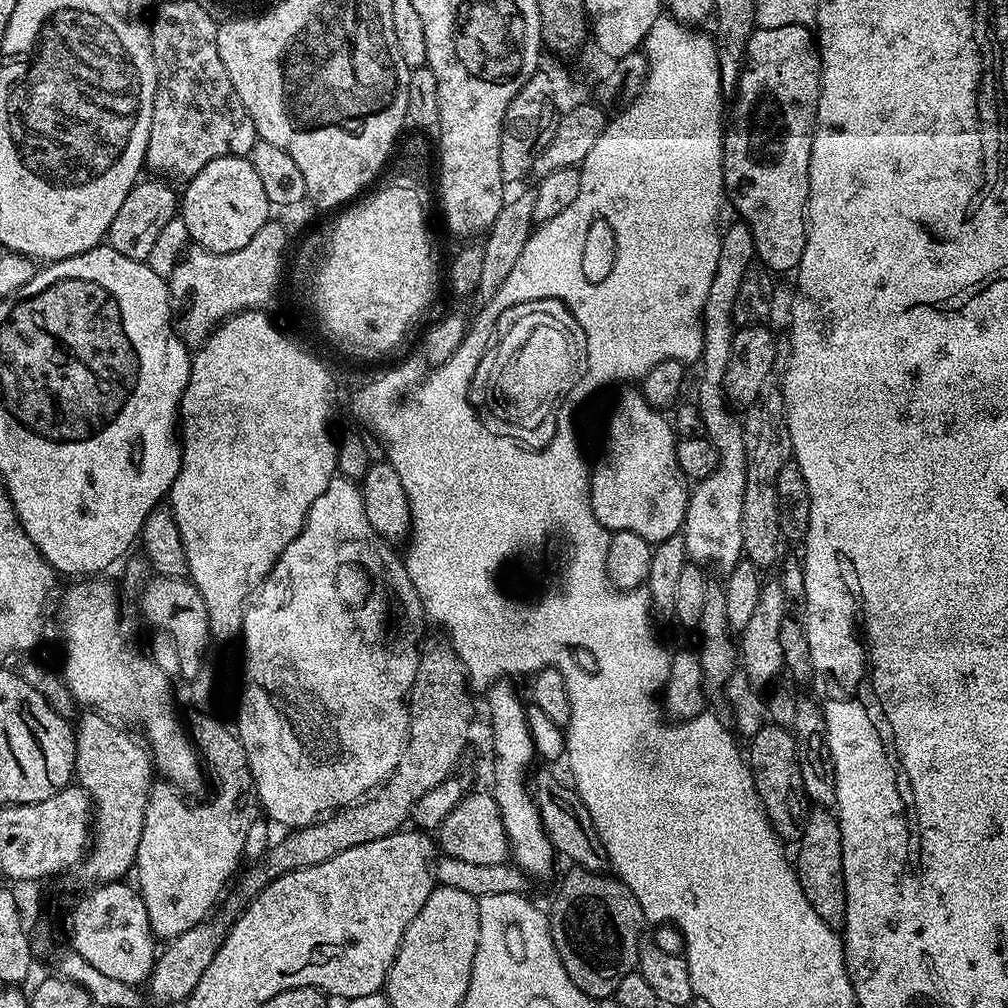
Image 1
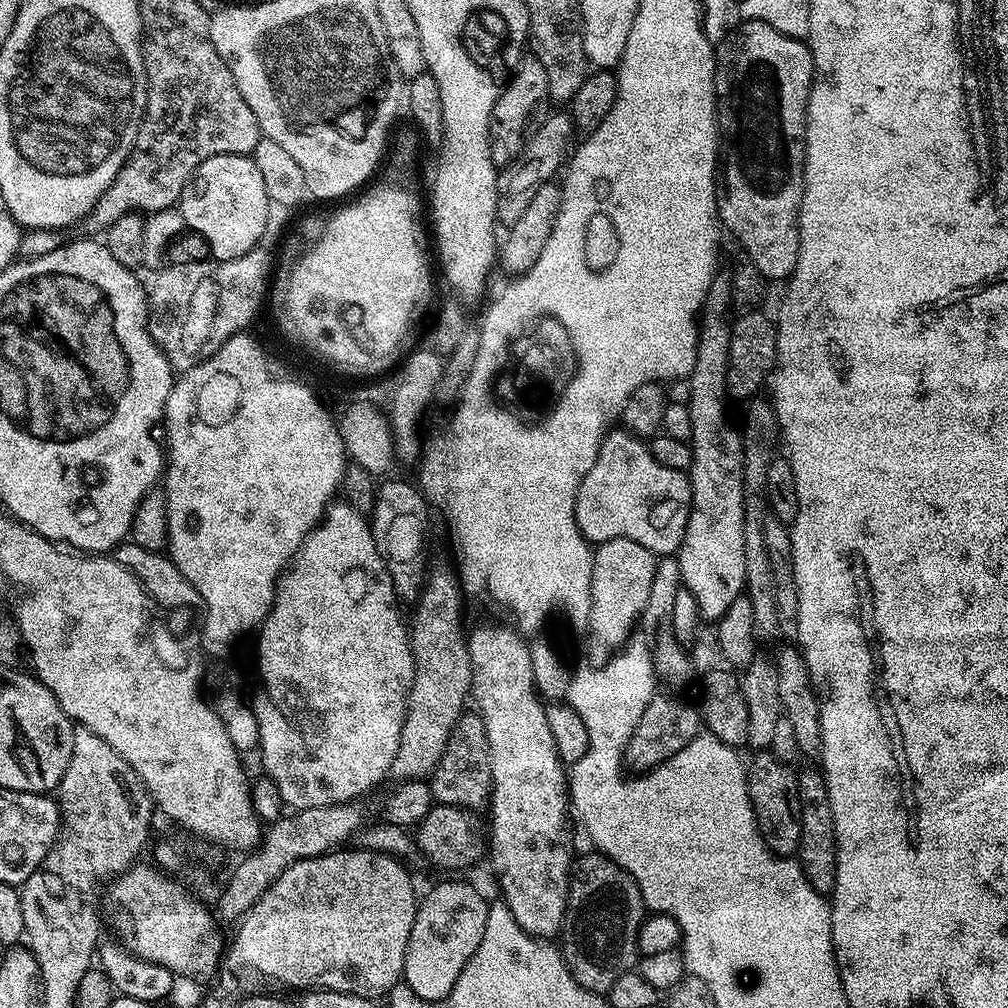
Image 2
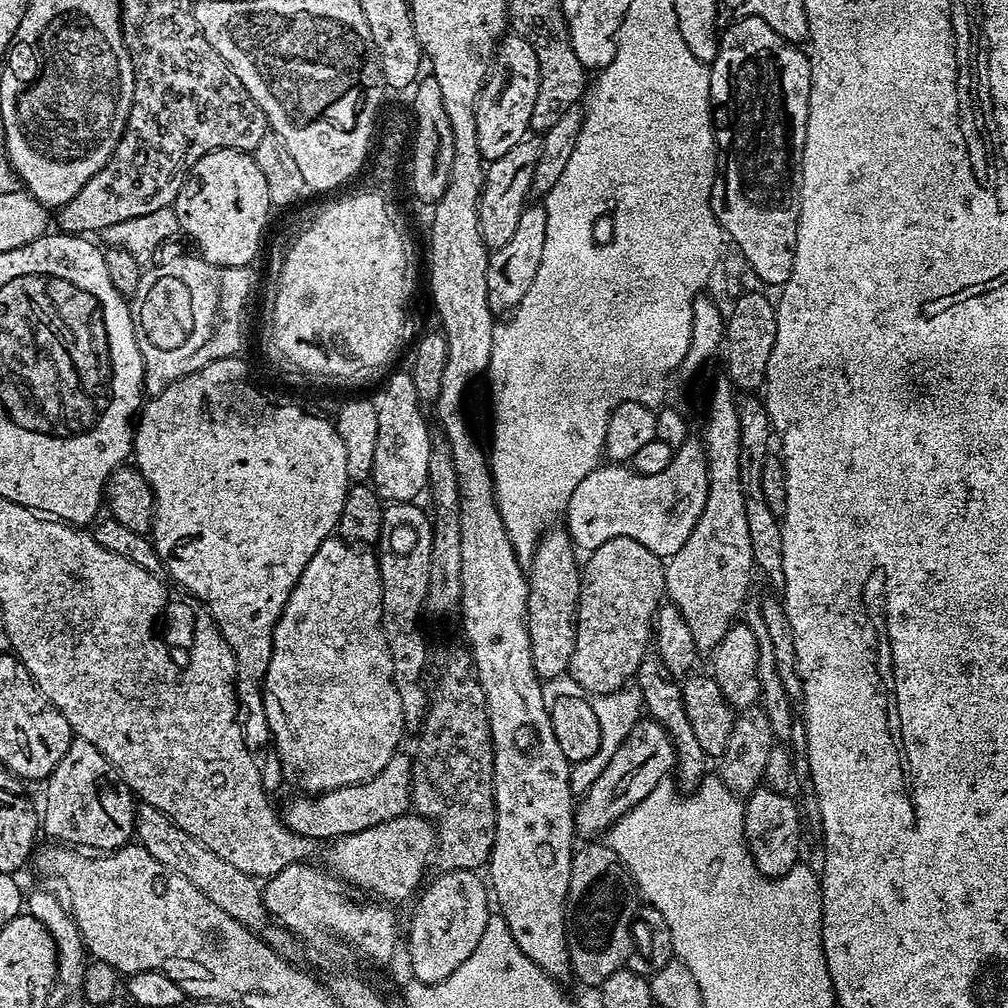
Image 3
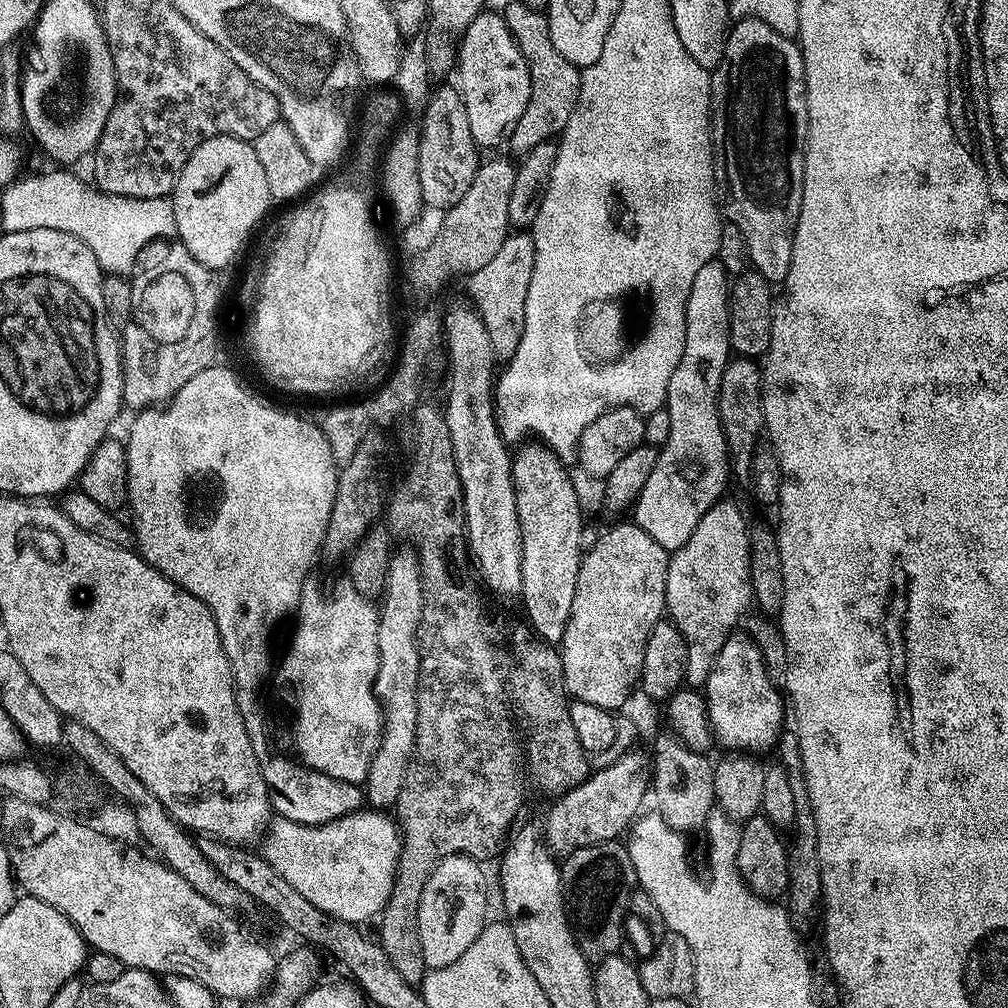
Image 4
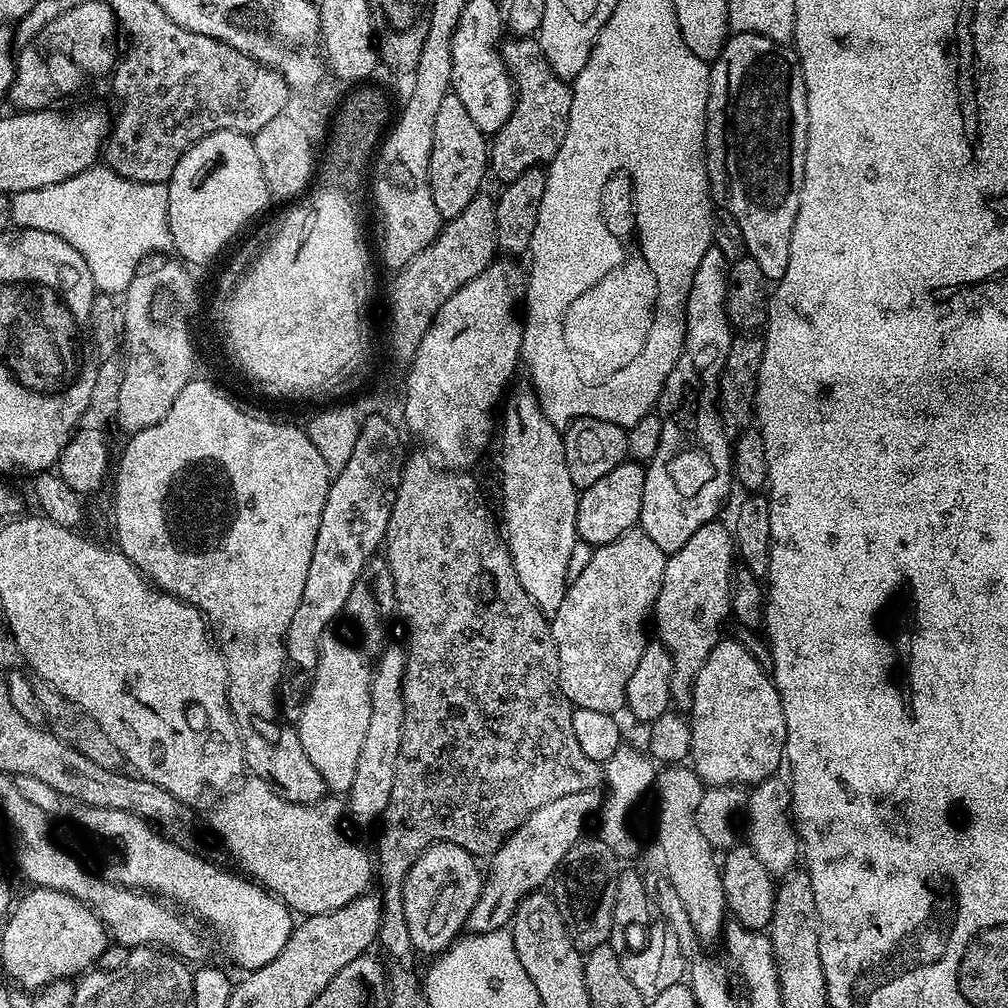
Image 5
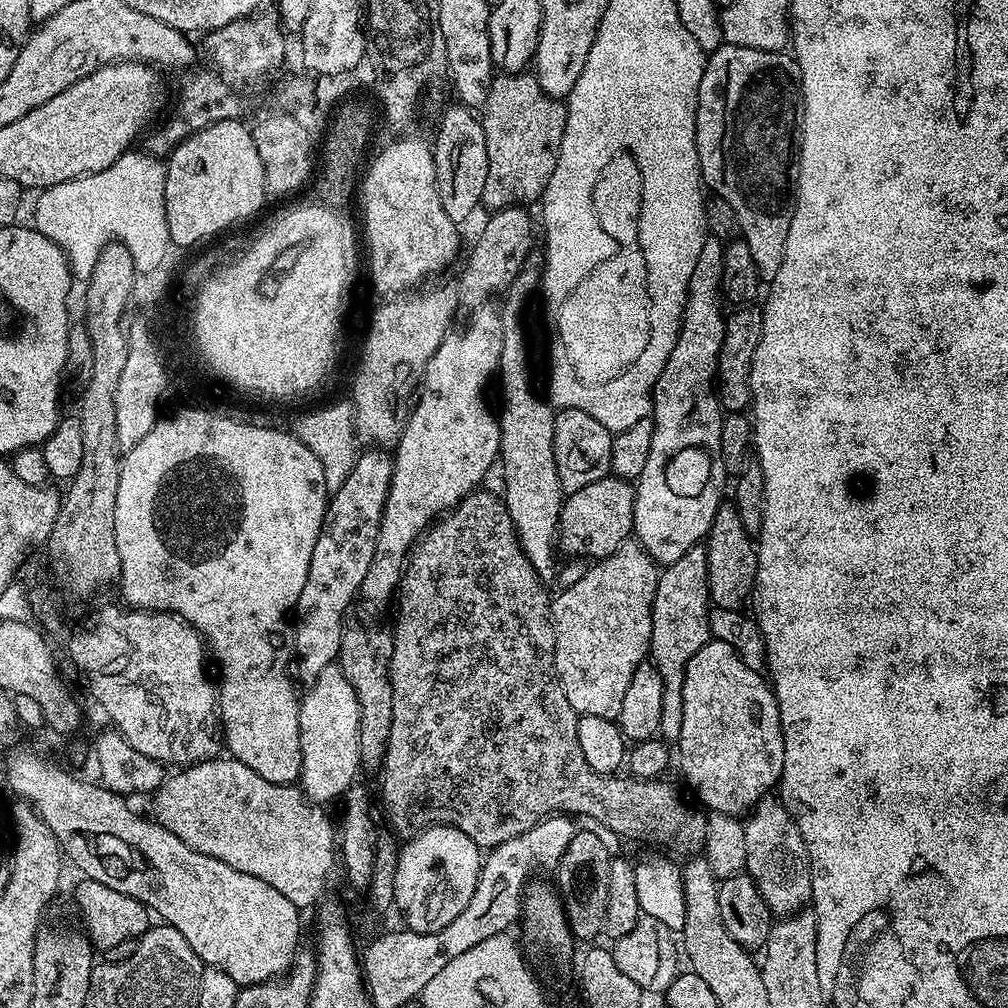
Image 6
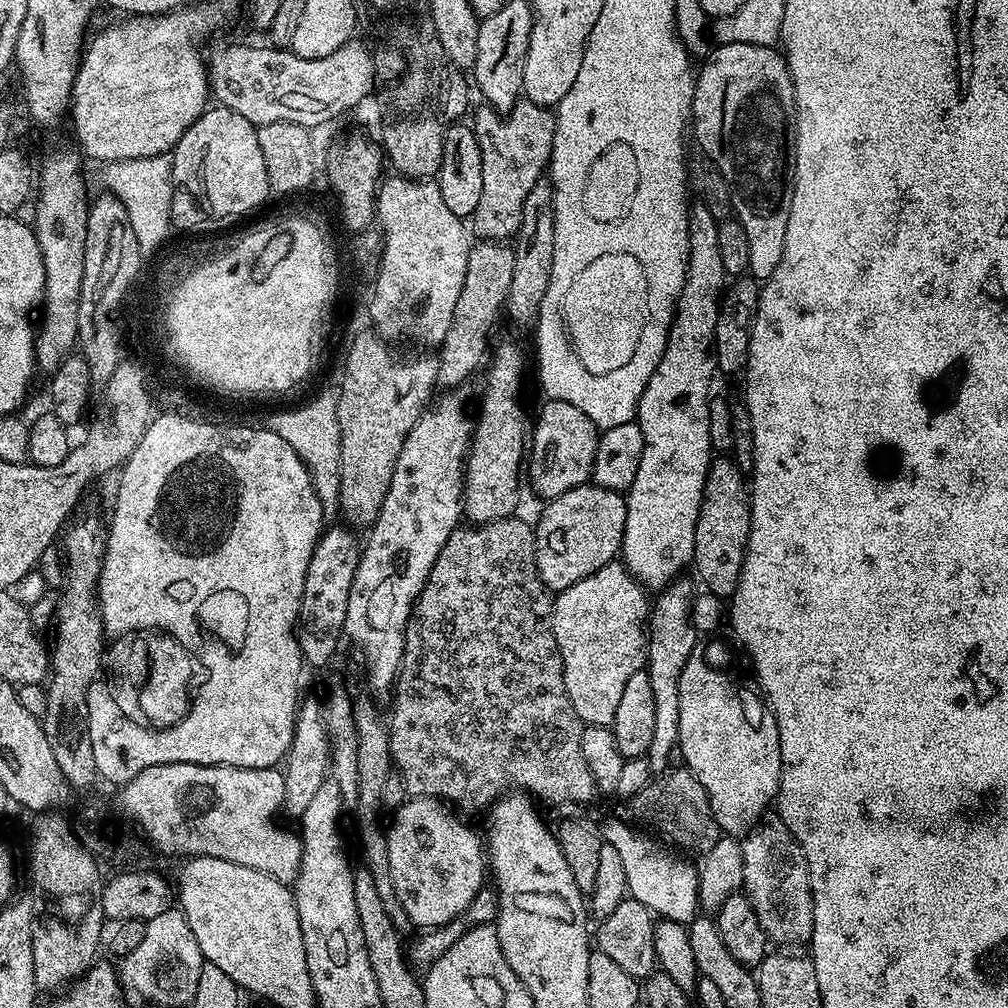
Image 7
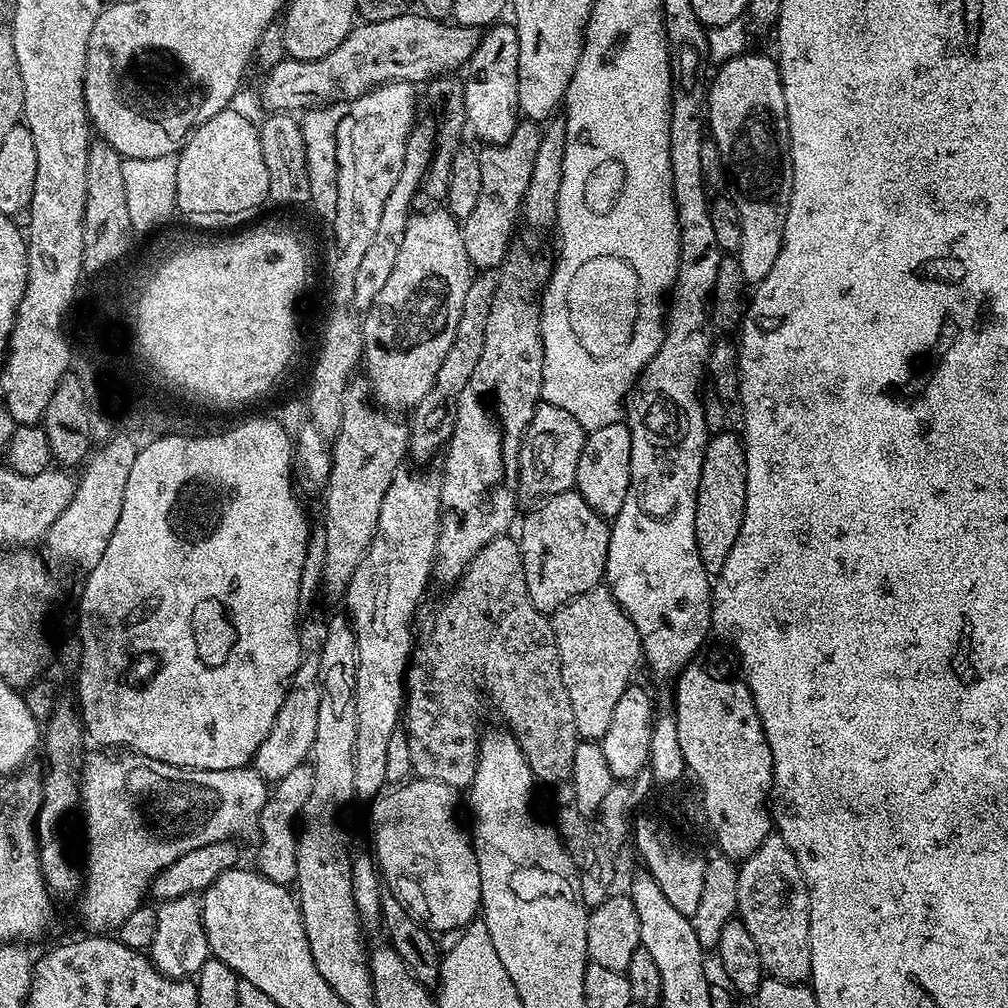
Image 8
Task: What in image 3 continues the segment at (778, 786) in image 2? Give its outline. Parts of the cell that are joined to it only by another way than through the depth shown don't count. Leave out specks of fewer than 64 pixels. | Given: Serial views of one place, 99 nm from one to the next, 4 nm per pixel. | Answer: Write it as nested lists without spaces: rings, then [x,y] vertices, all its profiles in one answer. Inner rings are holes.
[[[761,786],[744,800],[744,837],[763,876],[784,876],[795,864],[801,863],[800,812],[792,799],[787,792]]]

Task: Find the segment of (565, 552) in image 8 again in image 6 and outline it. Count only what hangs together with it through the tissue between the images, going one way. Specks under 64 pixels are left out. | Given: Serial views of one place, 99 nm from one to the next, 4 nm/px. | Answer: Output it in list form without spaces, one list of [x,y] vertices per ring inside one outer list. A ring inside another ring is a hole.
[[[611,474],[582,490],[567,493],[563,506],[560,507],[560,530],[558,548],[561,553],[569,552],[572,556],[592,556],[593,561],[614,554],[633,535],[635,487],[629,481]]]

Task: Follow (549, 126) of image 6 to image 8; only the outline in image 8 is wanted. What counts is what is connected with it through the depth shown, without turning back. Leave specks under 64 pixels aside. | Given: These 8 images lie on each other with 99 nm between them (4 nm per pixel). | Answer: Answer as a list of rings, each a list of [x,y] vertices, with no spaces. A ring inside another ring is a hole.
[[[521,122],[506,143],[489,144],[479,149],[482,190],[478,194],[478,206],[474,206],[474,211],[462,222],[460,229],[473,269],[499,269],[513,247],[512,235],[516,232],[516,220],[518,224],[522,216],[526,186],[530,186],[530,173],[534,171],[541,131],[539,123]]]

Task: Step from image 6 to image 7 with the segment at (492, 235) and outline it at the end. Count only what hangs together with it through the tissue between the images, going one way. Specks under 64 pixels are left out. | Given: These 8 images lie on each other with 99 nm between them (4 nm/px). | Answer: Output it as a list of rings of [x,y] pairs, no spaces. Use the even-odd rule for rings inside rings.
[[[476,242],[469,247],[462,294],[458,294],[450,330],[446,330],[446,338],[438,345],[436,383],[441,389],[459,389],[459,384],[470,379],[475,374],[476,367],[478,372],[485,363],[490,352],[488,335],[491,334],[496,319],[502,316],[508,302],[510,281],[514,279],[515,257],[515,251],[504,242]]]

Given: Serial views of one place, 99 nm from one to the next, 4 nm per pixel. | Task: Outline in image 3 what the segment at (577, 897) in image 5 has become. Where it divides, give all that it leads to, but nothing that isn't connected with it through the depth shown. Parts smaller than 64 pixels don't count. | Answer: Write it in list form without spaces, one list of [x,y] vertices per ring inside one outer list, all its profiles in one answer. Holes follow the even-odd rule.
[[[588,842],[585,848],[577,847],[572,853],[570,866],[570,886],[568,905],[564,911],[564,925],[568,931],[568,963],[571,975],[577,976],[584,984],[599,986],[619,968],[627,965],[634,954],[632,948],[632,919],[638,916],[638,889],[636,881],[628,873],[628,867],[614,854],[614,850],[604,842]]]

